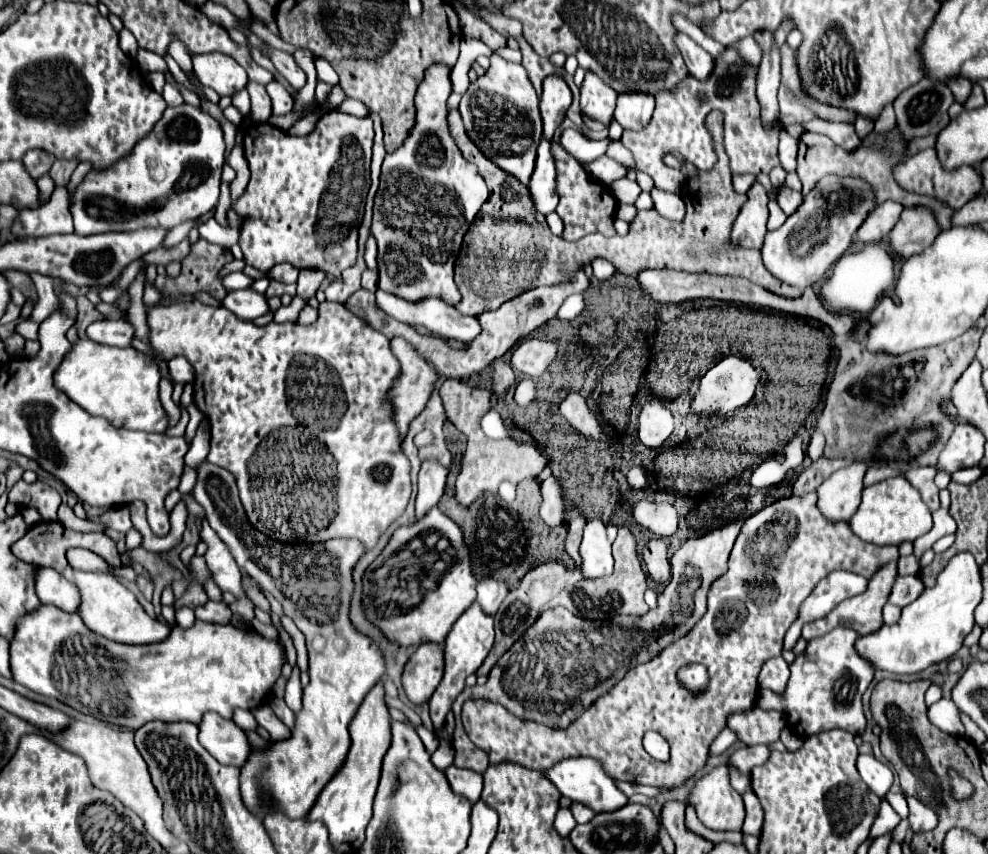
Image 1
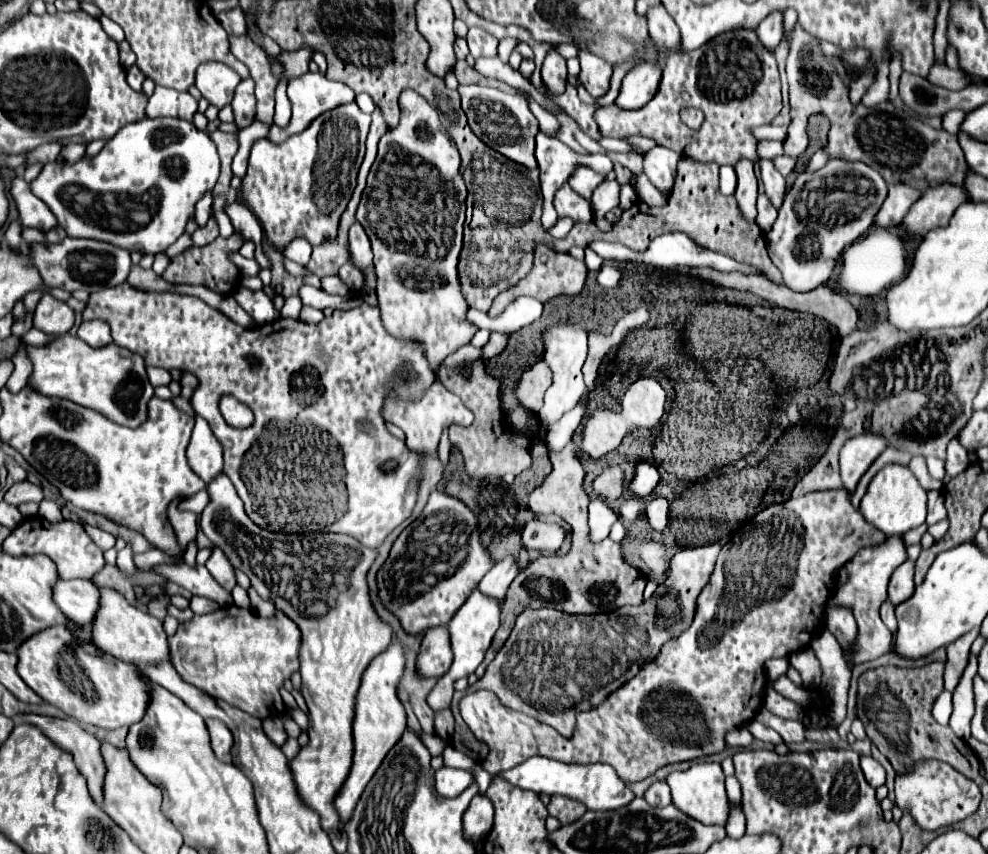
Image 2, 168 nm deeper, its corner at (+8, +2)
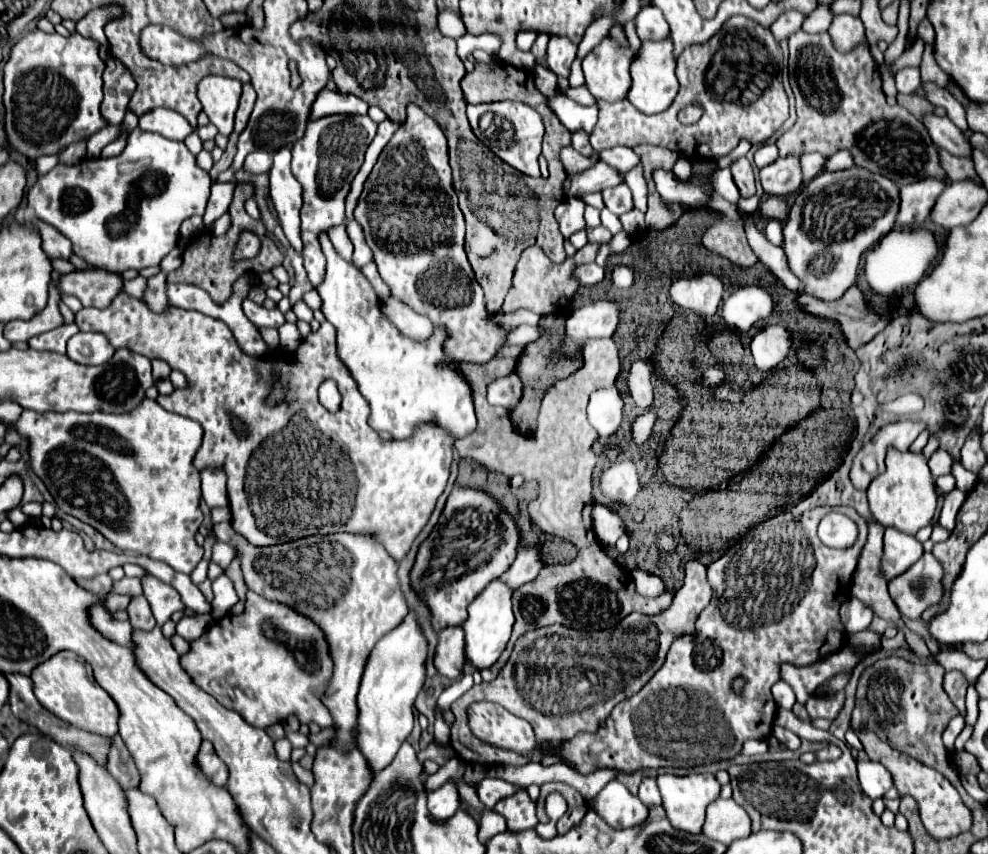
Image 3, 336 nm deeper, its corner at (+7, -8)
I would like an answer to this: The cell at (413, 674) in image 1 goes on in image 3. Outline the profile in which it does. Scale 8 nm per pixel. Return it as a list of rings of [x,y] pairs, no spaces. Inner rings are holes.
[[[462,627],[442,629],[434,653],[434,667],[448,679],[458,679],[464,667],[464,631]]]

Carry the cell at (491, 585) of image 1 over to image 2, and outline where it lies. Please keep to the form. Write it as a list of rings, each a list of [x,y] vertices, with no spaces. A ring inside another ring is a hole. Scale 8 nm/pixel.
[[[507,557],[507,559],[501,559],[479,583],[479,589],[485,593],[485,595],[491,595],[491,597],[497,597],[497,599],[505,599],[505,593],[511,585],[511,581],[517,577],[519,573],[519,567],[515,567],[515,559]]]

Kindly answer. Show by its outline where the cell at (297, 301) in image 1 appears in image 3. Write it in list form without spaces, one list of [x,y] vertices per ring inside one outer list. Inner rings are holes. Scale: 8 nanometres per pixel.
[[[284,145],[274,153],[274,165],[270,169],[270,195],[278,211],[280,225],[288,237],[292,249],[302,255],[304,243],[300,237],[300,207],[302,207],[302,187],[290,171],[292,145]]]

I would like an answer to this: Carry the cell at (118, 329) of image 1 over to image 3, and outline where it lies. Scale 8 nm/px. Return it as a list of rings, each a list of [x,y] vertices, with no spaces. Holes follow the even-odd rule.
[[[76,333],[68,341],[68,357],[82,365],[102,365],[114,353],[114,347],[102,333]]]

